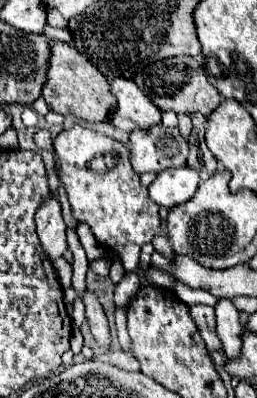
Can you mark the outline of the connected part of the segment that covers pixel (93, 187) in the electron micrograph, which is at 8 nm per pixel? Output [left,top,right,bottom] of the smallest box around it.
[54,125,216,305]

